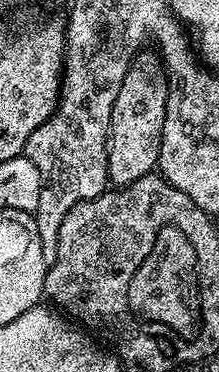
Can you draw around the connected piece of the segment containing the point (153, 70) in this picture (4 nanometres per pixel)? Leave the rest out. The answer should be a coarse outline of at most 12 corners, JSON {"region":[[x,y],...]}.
{"region":[[138,52],[111,108],[109,182],[157,170],[168,82]]}

